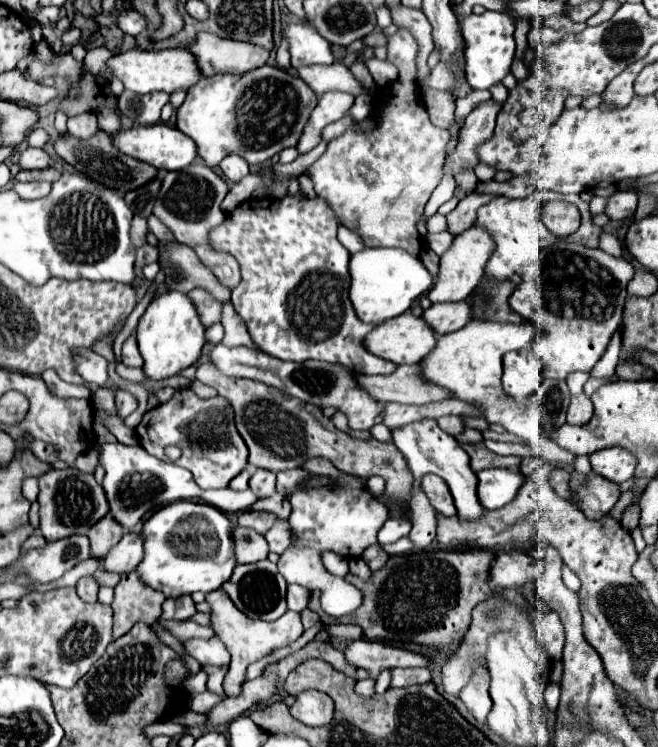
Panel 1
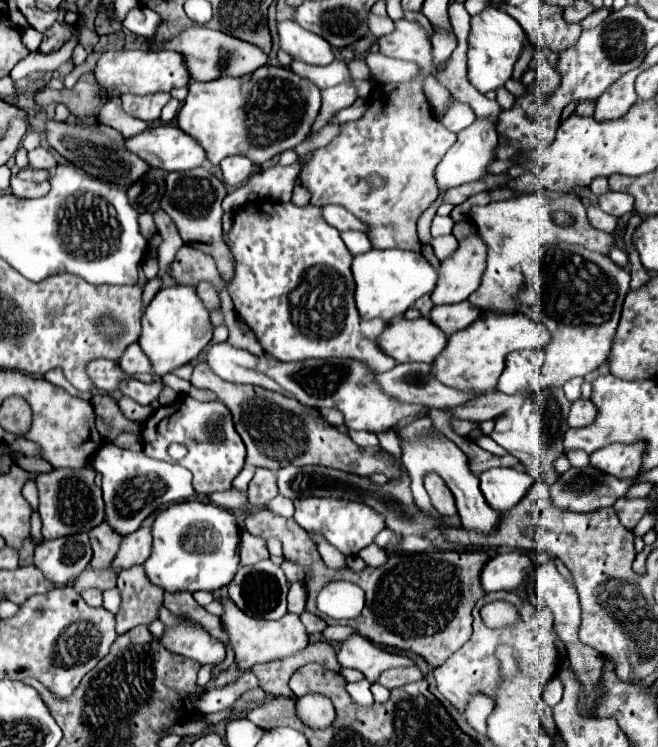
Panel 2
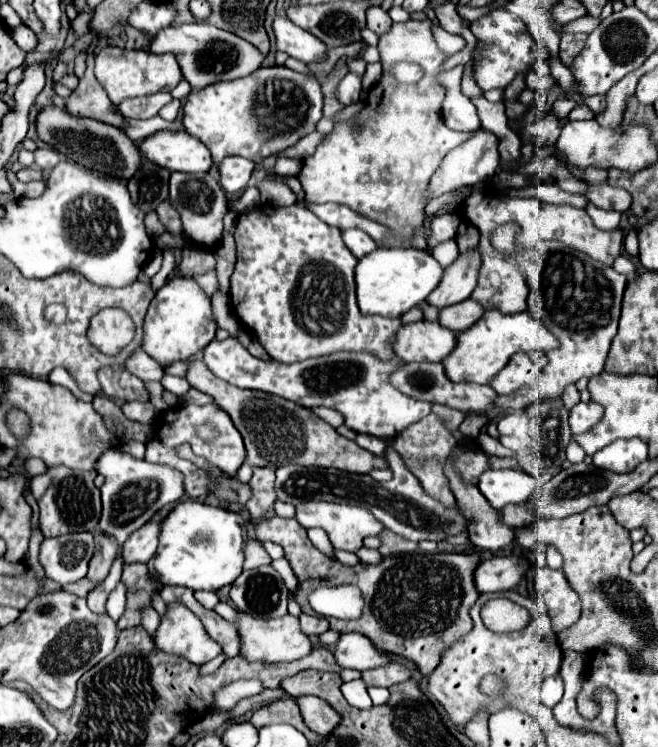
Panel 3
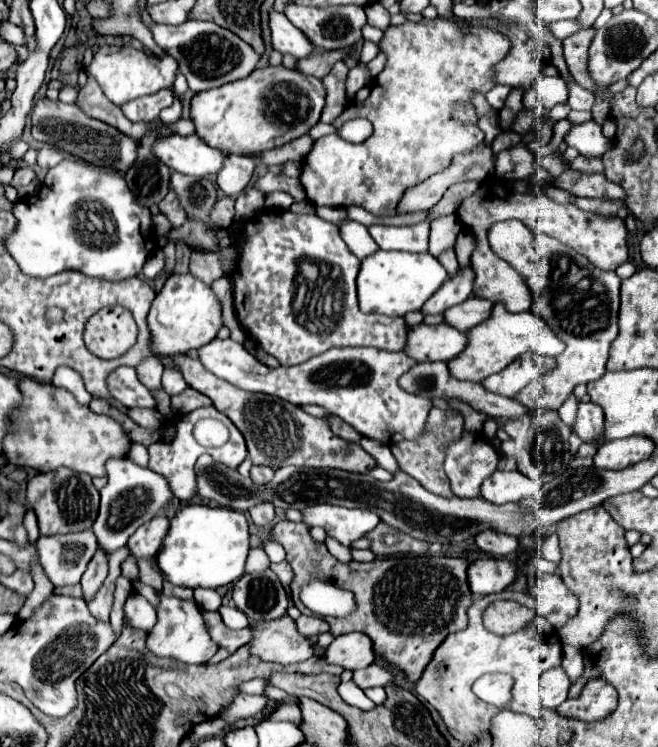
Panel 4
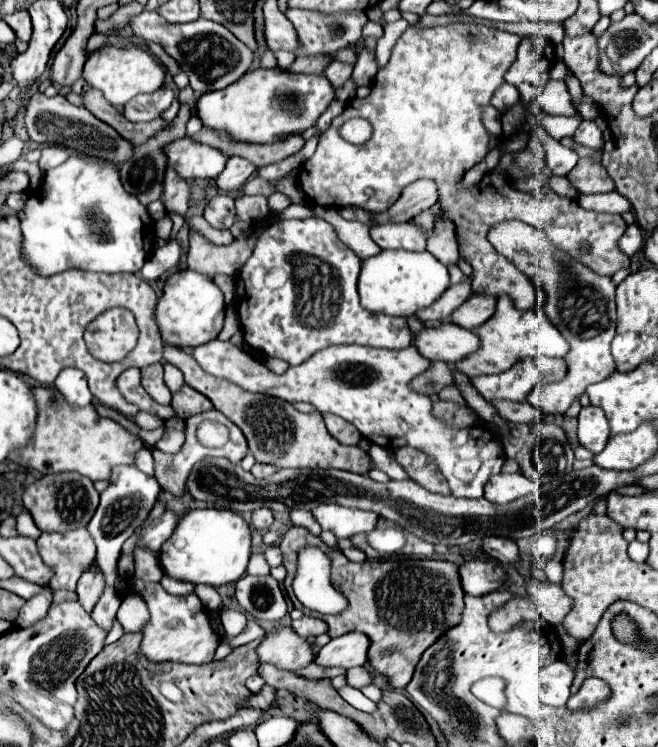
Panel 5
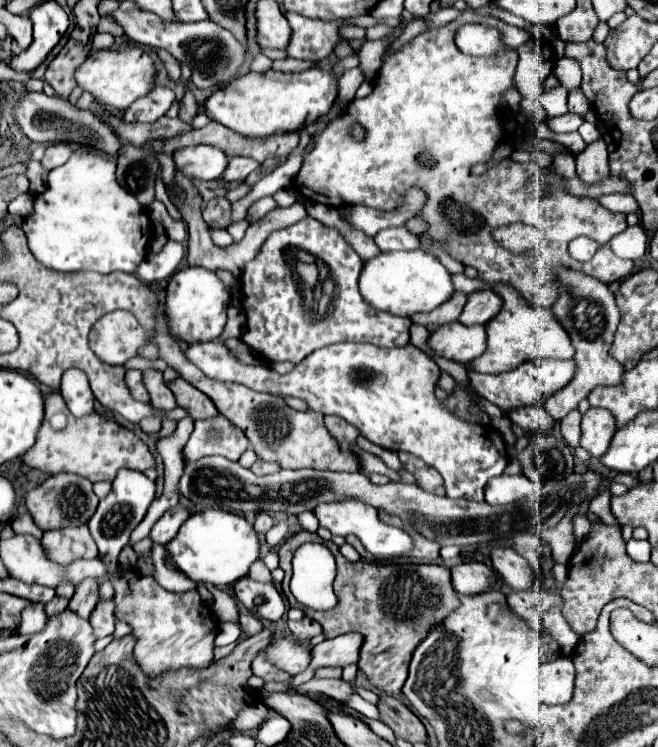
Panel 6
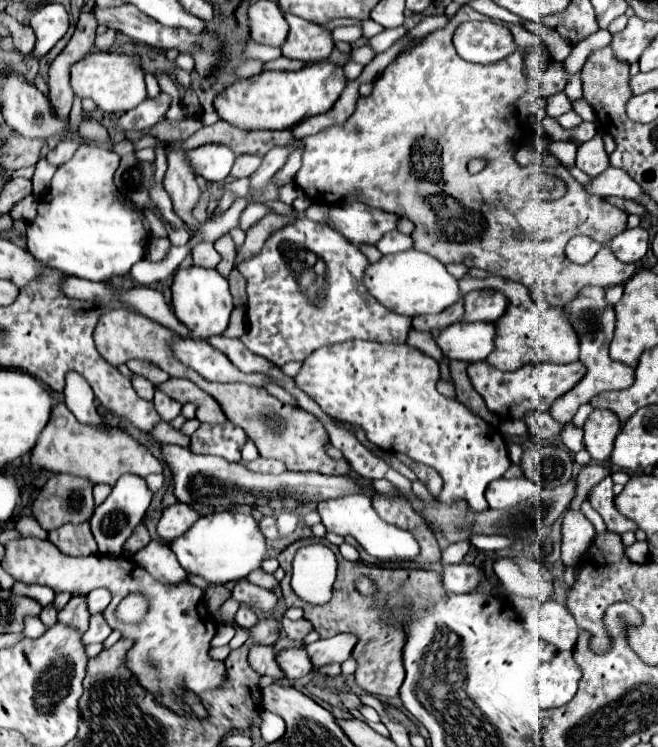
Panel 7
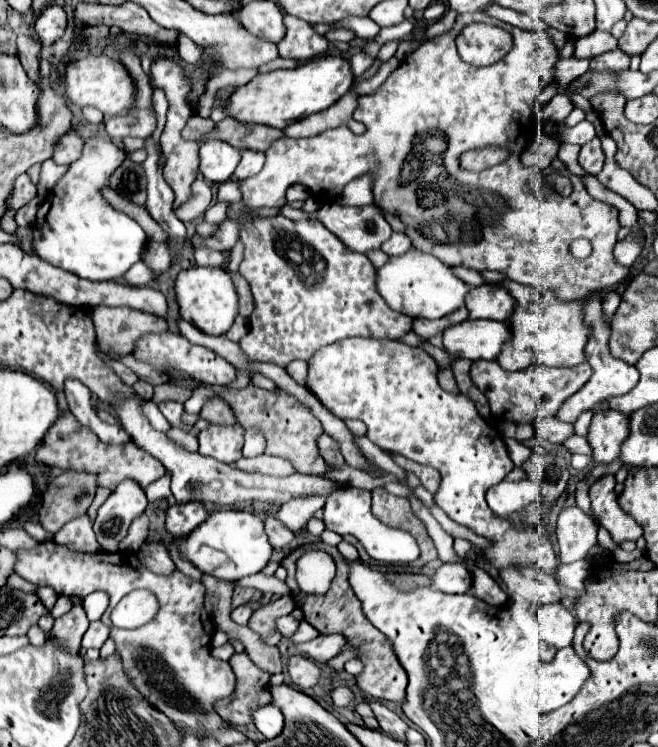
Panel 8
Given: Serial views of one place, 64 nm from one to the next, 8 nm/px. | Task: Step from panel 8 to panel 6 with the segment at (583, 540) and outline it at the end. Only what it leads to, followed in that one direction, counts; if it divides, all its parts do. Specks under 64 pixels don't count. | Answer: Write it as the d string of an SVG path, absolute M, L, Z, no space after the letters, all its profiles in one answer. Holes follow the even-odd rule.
M576 514L576 516L572 518L572 530L574 530L574 548L578 548L578 546L580 546L580 540L582 540L584 536L588 536L590 528L592 528L592 524L588 522L588 518L586 518L584 514Z

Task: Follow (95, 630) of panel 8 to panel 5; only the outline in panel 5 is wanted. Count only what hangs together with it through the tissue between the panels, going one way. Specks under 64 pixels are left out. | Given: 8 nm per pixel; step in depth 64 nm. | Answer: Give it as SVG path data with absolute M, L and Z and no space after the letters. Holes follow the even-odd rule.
M106 588L104 594L100 596L98 604L96 604L94 610L92 610L92 620L94 620L100 628L104 628L106 632L110 632L120 602L122 602L122 598L118 596L118 592L116 592L114 588Z

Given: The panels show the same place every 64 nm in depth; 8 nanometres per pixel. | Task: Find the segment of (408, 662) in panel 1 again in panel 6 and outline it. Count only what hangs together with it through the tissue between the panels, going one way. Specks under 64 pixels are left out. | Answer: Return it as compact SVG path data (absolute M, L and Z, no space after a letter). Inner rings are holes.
M350 632L350 634L324 640L312 648L310 668L316 671L316 668L322 668L322 666L342 668L346 664L354 664L358 660L360 644L362 644L362 636L358 632Z

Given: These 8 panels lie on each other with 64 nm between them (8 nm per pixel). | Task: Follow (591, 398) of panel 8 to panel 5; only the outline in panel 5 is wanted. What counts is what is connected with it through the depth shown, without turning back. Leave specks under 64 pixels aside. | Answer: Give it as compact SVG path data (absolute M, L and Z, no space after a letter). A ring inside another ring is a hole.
M520 222L520 232L516 232L514 252L502 252L520 270L530 274L538 288L544 290L546 302L540 306L548 320L562 332L570 344L570 352L564 358L568 364L568 374L556 384L540 384L530 392L528 402L546 414L562 416L570 404L580 398L590 384L606 380L616 372L616 362L610 354L610 342L616 334L616 302L612 278L596 276L590 268L566 256L562 250L554 248L542 232Z

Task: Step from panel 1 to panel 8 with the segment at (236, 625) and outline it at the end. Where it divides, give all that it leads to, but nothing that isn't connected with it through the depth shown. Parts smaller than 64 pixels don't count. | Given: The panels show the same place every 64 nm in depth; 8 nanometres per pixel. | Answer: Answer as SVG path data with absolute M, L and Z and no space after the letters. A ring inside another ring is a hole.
M292 656L288 660L288 674L290 680L300 688L300 690L312 690L320 684L322 680L322 670L316 662L304 656Z

